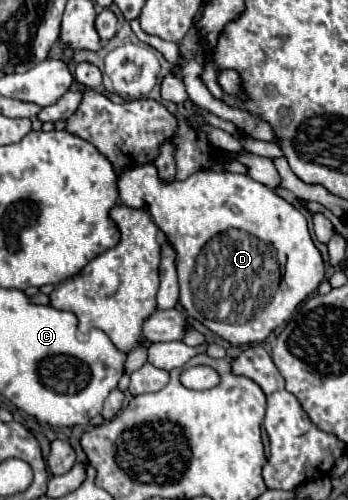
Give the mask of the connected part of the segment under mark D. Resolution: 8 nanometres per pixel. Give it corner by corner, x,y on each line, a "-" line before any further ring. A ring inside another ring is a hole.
147,163
125,169
119,177
117,189
119,189
119,201
129,207
141,207
141,203
149,203
149,213
155,225
167,235
167,241
175,247
177,273
181,285
179,301
185,307
187,315
201,321
205,327
209,327
213,333
217,333
231,345
249,345
265,341
271,331
291,319
295,307
303,299
307,299
313,291
317,291
319,283
325,277
323,257
309,235
307,219
301,219
303,213
297,207
289,205
285,199
281,199
275,191
271,191
263,183
251,179
249,175
237,175
227,171
221,173
199,171
185,181
163,183
157,177
155,165
-
219,283
221,283
221,299
229,297
229,301
233,301
231,315
219,315
-
263,299
267,299
269,303
265,305
265,309
261,309

